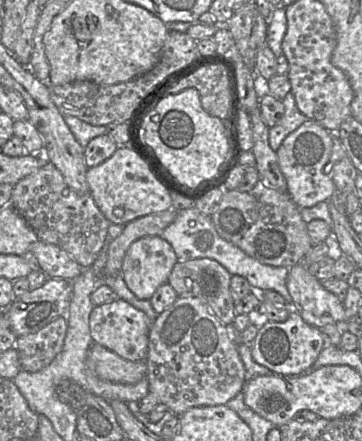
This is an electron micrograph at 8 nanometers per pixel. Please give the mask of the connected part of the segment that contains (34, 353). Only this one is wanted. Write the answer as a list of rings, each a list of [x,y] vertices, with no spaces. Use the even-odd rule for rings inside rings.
[[[61,316],[37,332],[16,338],[21,370],[38,372],[48,366],[61,352],[67,332],[66,316]]]

